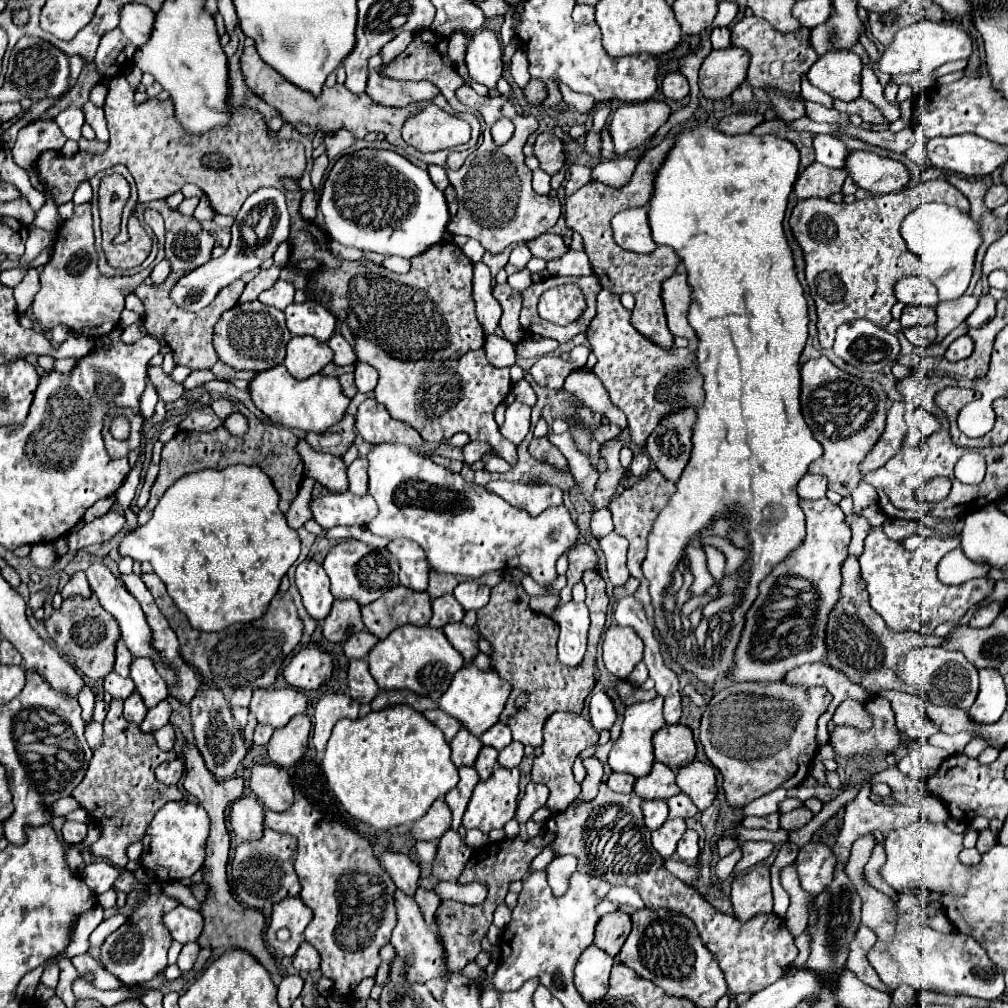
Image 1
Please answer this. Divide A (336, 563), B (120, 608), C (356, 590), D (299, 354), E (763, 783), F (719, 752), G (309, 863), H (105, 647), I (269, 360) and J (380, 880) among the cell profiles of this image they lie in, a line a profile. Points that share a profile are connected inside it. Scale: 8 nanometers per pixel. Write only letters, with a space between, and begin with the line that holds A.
A C
B
D
E F
G J
H
I

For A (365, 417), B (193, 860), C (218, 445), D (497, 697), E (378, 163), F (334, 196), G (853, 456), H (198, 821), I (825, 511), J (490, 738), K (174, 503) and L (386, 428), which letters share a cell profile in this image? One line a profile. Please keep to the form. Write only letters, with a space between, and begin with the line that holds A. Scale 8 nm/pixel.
A L
B H
C
D
E F
G
I
J
K

